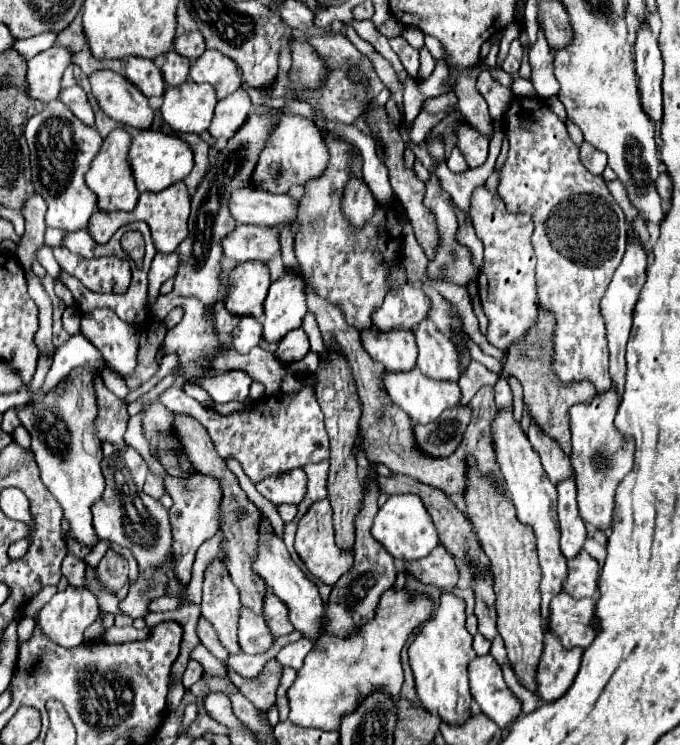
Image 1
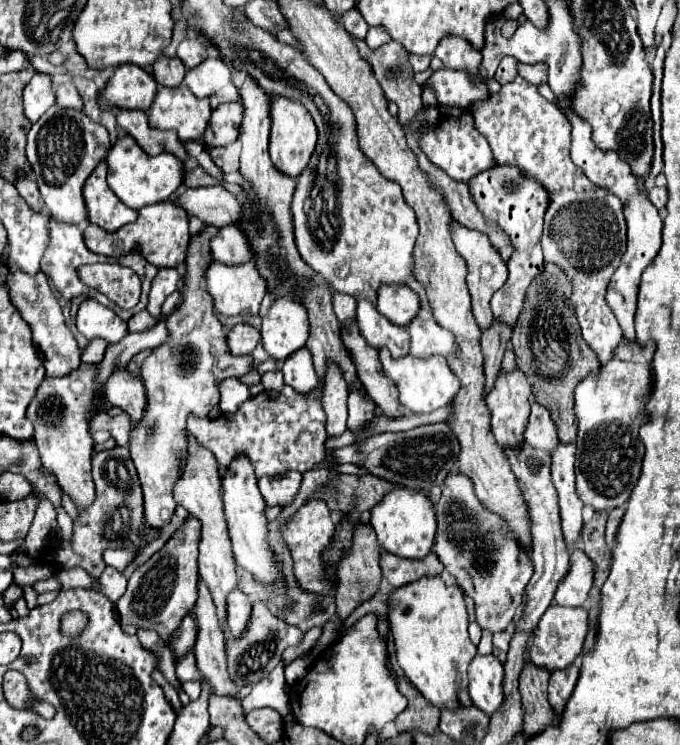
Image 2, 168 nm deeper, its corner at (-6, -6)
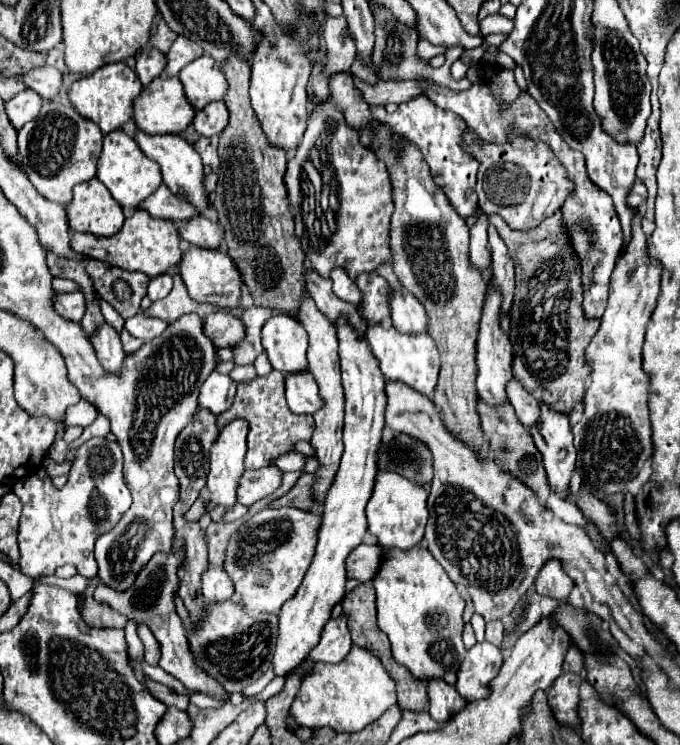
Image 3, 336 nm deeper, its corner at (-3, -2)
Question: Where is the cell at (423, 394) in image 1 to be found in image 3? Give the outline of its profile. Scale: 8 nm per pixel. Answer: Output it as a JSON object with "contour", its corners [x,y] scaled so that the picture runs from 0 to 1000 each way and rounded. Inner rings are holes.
{"contour":[[[562,435],[544,438],[538,446],[538,456],[550,472],[550,478],[559,486],[559,497],[568,507],[582,507],[594,515],[600,515],[603,521],[609,521],[612,526],[618,526],[621,532],[635,532],[638,521],[641,521],[641,510],[644,510],[644,497],[647,497],[647,478],[641,470],[638,456],[629,448],[615,448],[612,454],[606,454],[603,448],[588,448],[579,440],[565,440]]]}

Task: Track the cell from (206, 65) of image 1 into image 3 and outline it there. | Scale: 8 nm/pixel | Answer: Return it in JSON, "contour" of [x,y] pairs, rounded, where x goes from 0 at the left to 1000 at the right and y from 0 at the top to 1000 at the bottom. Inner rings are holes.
{"contour":[[[303,72],[271,89],[262,105],[288,148],[300,145],[315,134],[326,134],[335,121],[329,99],[318,89],[318,83],[312,83],[312,78],[306,78]]]}

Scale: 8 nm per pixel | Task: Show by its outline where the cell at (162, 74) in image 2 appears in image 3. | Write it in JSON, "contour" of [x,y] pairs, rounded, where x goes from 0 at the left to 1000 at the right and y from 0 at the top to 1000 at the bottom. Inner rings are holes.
{"contour":[[[215,64],[206,72],[200,72],[200,99],[212,115],[218,115],[226,105],[238,102],[244,86],[244,72],[238,72],[229,64]]]}

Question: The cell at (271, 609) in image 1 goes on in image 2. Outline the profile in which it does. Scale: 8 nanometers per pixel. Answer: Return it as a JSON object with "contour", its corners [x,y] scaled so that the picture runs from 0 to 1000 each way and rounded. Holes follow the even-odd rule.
{"contour":[[[372,808],[369,819],[369,835],[363,846],[346,856],[343,851],[334,851],[331,856],[331,875],[334,875],[334,902],[340,905],[340,913],[349,923],[357,921],[375,921],[381,913],[399,905],[399,899],[410,891],[413,875],[422,867],[440,864],[446,856],[446,848],[434,840],[419,838],[413,830],[407,830],[387,808]]]}

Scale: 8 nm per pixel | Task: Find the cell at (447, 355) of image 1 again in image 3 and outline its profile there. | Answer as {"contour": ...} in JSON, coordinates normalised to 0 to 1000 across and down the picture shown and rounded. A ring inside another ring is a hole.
{"contour":[[[579,392],[574,416],[579,440],[591,448],[629,448],[629,421],[603,392]]]}

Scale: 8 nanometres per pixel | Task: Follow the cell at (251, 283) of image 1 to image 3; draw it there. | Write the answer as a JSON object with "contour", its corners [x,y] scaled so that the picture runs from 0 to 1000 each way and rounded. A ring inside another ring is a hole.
{"contour":[[[282,330],[276,338],[271,338],[265,352],[265,370],[276,387],[276,395],[291,405],[306,405],[332,416],[353,411],[356,397],[356,368],[350,357],[341,352],[341,346],[332,338],[324,336],[300,336]]]}

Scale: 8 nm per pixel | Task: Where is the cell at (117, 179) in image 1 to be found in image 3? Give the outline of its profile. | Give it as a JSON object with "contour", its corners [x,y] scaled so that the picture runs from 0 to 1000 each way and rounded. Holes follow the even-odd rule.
{"contour":[[[144,239],[109,250],[109,266],[97,277],[97,285],[100,301],[112,311],[165,317],[182,301],[179,277],[165,266],[159,252]]]}

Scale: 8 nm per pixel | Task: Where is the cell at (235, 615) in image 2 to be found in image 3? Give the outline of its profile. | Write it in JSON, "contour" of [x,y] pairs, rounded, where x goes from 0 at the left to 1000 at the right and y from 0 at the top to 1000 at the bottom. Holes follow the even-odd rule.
{"contour":[[[312,760],[309,765],[300,768],[297,797],[300,797],[300,803],[306,808],[332,808],[344,797],[344,784],[341,784],[338,773],[326,762]]]}

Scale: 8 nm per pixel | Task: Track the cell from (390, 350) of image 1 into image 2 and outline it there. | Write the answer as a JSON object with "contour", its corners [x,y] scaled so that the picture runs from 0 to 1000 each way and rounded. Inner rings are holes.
{"contour":[[[525,403],[525,435],[546,464],[551,467],[569,464],[581,481],[599,475],[601,470],[599,443],[569,432],[569,427],[563,427],[546,405]]]}

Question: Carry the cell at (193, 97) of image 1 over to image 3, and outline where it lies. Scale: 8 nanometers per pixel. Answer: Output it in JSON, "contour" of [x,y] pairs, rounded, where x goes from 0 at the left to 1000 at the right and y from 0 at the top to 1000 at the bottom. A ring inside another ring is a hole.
{"contour":[[[235,102],[224,107],[209,121],[206,132],[200,132],[200,142],[197,142],[197,164],[209,177],[218,177],[218,180],[265,180],[282,166],[285,156],[288,156],[288,148],[276,137],[271,126],[271,115],[259,102],[250,102],[250,105]]]}

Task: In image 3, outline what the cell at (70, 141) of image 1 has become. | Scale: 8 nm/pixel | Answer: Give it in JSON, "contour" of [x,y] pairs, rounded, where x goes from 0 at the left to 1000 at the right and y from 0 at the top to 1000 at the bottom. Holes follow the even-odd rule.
{"contour":[[[65,137],[59,153],[47,164],[41,164],[35,172],[29,172],[29,177],[26,177],[26,207],[32,209],[32,226],[41,236],[41,242],[53,250],[53,255],[65,266],[85,271],[91,277],[106,271],[106,252],[115,244],[126,244],[126,242],[138,239],[147,201],[150,201],[147,172],[135,161],[118,158],[118,153],[106,142],[94,142],[88,137]]]}

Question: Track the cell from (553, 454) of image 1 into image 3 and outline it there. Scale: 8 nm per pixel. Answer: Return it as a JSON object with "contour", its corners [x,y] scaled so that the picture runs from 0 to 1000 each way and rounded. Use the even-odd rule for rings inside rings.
{"contour":[[[747,513],[747,534],[759,550],[759,558],[768,572],[782,574],[794,566],[794,537],[788,537],[779,526],[774,526],[765,513]]]}

